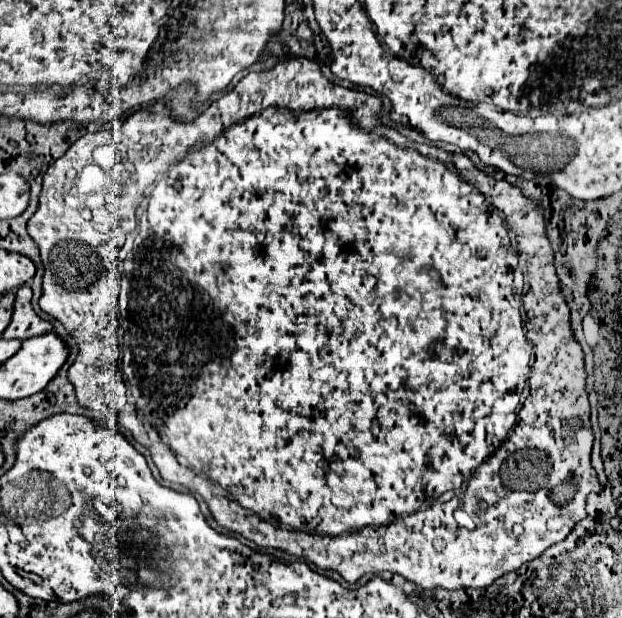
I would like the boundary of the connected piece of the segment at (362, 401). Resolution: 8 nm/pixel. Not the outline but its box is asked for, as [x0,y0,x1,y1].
[27,57,601,589]

